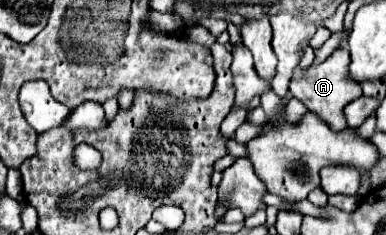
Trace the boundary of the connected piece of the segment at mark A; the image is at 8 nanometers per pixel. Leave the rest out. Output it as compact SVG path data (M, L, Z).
M336 48L324 62L308 66L304 70L302 78L296 78L290 82L290 94L294 98L298 98L300 102L304 102L304 106L308 110L314 110L318 116L322 116L322 120L326 120L330 124L330 128L334 128L334 130L348 126L342 110L350 100L356 100L362 94L360 84L354 84L354 80L346 80L346 64L350 64L348 50Z

